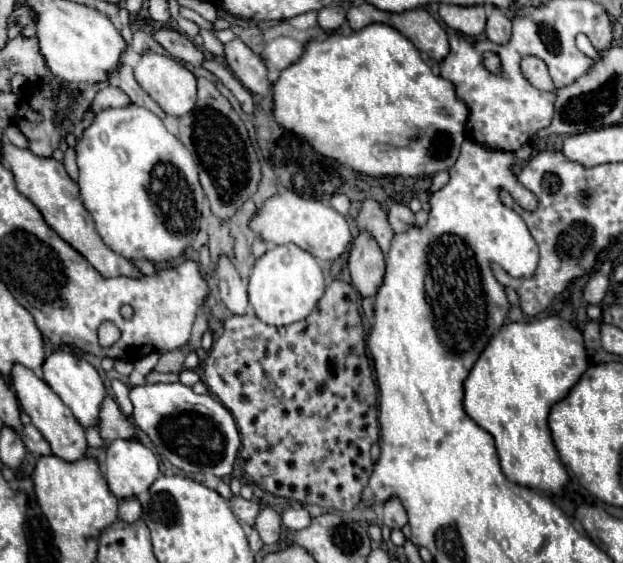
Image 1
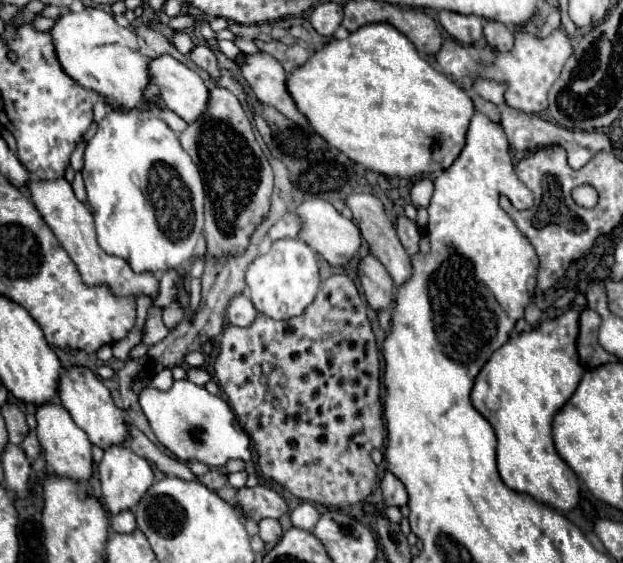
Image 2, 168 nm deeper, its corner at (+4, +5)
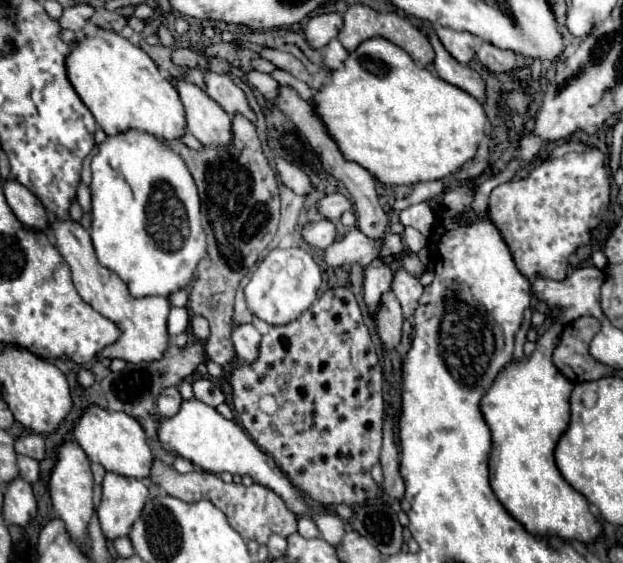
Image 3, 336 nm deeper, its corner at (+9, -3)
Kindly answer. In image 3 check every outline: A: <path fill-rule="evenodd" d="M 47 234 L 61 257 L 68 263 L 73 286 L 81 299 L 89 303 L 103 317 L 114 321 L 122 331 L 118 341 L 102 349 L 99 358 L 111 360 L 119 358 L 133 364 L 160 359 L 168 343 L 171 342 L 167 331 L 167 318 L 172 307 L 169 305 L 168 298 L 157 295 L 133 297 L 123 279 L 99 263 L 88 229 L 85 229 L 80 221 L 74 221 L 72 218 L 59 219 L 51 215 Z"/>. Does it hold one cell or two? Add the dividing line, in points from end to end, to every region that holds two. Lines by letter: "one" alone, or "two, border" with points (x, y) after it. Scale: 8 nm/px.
A: one

